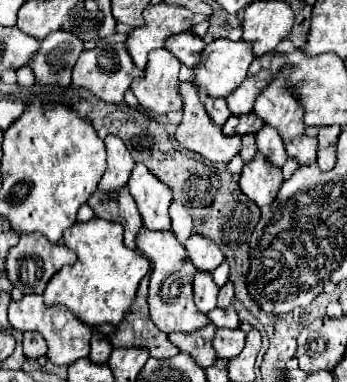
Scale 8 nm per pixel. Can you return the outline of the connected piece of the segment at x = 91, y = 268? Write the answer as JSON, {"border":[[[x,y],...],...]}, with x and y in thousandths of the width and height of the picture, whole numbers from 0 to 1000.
{"border":[[[265,571],[254,581],[219,581],[179,618],[179,634],[207,649],[225,670],[219,691],[173,702],[161,723],[138,738],[127,759],[127,791],[184,796],[254,853],[288,848],[346,848],[357,817],[392,780],[403,733],[432,712],[432,686],[398,660],[375,654],[352,634],[352,592],[294,571]]]}

